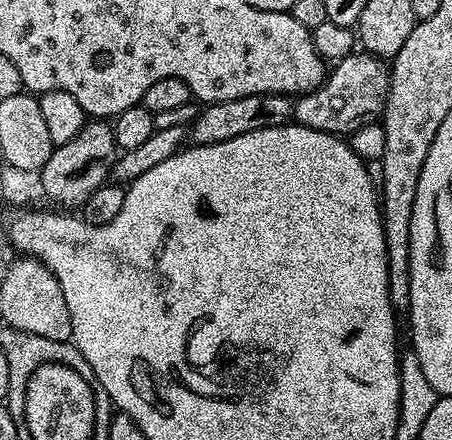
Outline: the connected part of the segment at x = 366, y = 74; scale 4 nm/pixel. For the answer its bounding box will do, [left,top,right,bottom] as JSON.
[294,51,388,135]

